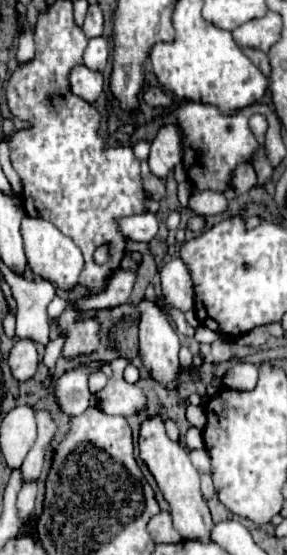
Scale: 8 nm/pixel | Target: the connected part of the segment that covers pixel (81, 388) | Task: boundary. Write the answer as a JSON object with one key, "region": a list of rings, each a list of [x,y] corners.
{"region":[[[95,360],[89,364],[77,364],[69,370],[65,370],[57,380],[55,380],[55,400],[61,412],[67,416],[79,416],[89,408],[89,402],[93,394],[89,392],[89,374],[105,366],[105,362]]]}

